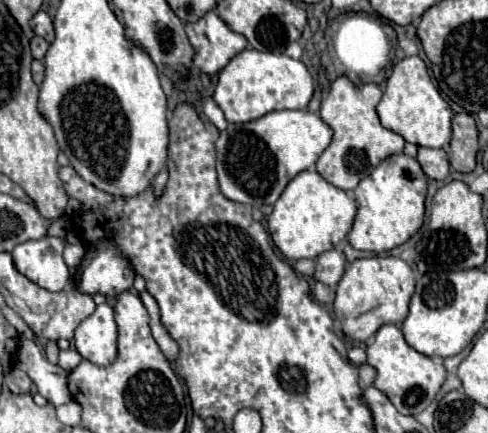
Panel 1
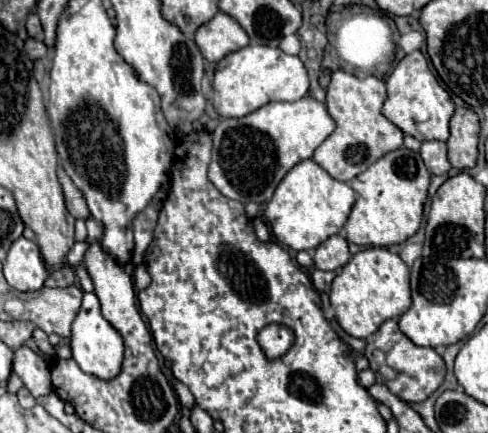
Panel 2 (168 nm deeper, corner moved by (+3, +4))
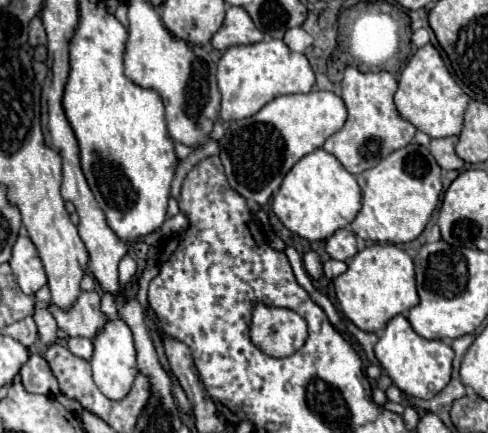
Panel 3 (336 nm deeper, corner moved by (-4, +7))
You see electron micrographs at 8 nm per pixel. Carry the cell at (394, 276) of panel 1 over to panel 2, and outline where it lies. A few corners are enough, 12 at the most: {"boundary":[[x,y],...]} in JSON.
{"boundary":[[355,253],[331,283],[337,323],[367,339],[411,307],[409,267]]}

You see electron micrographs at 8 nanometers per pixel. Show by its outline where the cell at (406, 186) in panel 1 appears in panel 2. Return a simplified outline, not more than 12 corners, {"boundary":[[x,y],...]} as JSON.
{"boundary":[[405,147],[351,181],[347,241],[403,243],[423,219],[431,173]]}

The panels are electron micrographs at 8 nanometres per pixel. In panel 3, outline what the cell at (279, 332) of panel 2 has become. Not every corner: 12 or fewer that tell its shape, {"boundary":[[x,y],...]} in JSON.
{"boundary":[[256,306],[252,342],[272,358],[298,352],[306,322]]}

